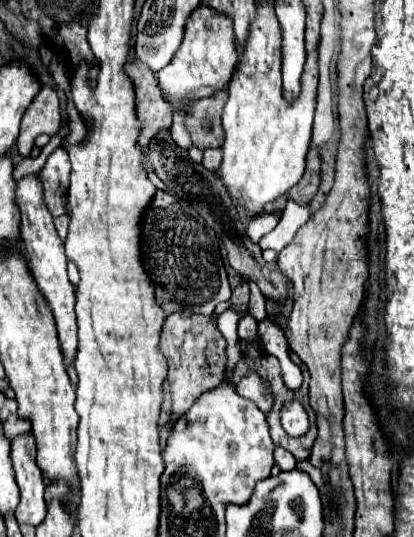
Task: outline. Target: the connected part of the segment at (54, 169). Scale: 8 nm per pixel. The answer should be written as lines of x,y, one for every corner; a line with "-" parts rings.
59,147
47,158
39,172
45,205
53,217
65,215
65,193
69,189
70,171
68,154
64,148

